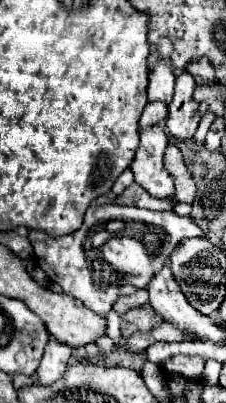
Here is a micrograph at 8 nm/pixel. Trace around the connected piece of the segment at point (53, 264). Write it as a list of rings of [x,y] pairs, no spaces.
[[[91,204],[83,226],[71,234],[57,238],[41,230],[29,230],[27,234],[35,262],[47,278],[101,316],[113,310],[115,300],[125,290],[145,290],[153,272],[159,272],[169,260],[175,244],[193,236],[203,236],[201,228],[175,212],[153,212],[117,204]]]

